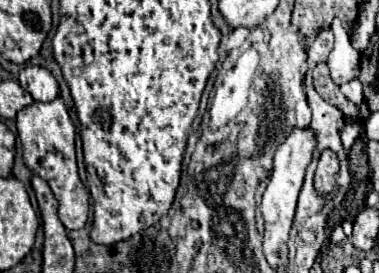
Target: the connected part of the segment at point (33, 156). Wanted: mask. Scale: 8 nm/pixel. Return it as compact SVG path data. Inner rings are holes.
M58 97L50 103L32 103L30 107L24 107L16 115L16 129L24 147L24 165L50 185L54 197L60 203L58 207L60 221L64 223L66 229L82 229L88 219L90 193L78 177L74 155L76 129L64 107L64 101Z

